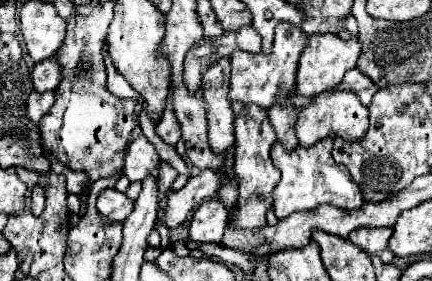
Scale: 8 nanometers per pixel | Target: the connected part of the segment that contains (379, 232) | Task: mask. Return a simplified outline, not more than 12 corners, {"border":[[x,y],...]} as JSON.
{"border":[[355,229],[349,241],[367,255],[393,259],[387,241],[393,229]]}

